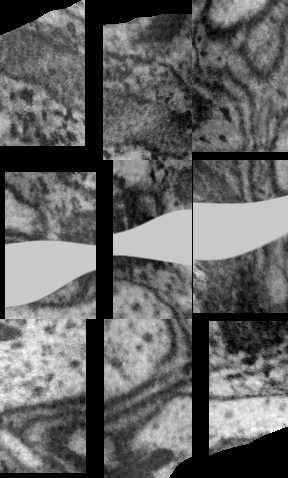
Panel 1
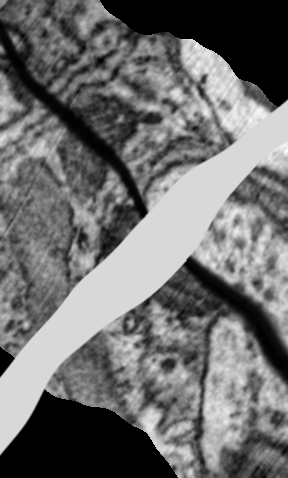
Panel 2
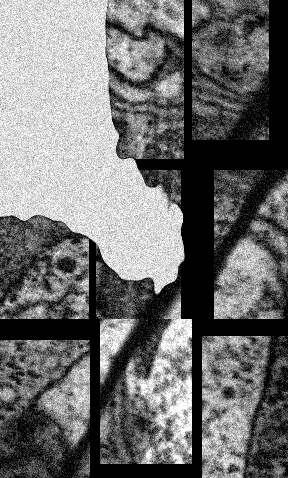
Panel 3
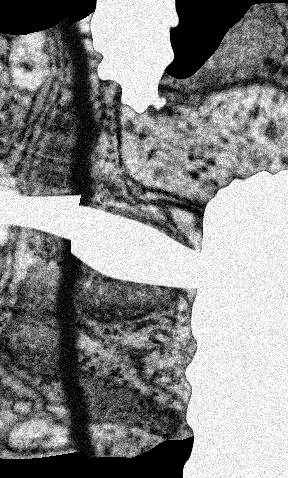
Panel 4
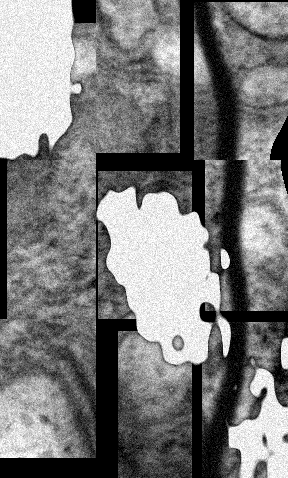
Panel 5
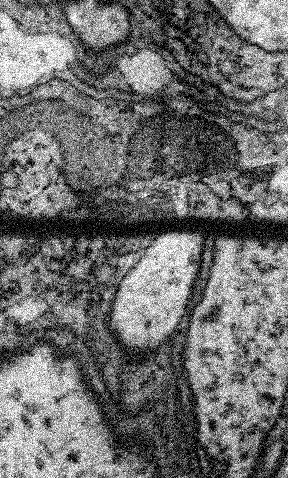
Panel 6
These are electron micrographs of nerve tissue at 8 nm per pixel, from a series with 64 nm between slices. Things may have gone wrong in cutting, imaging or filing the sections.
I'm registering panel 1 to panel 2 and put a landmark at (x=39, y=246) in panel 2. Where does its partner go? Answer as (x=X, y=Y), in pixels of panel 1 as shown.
(x=170, y=117)

